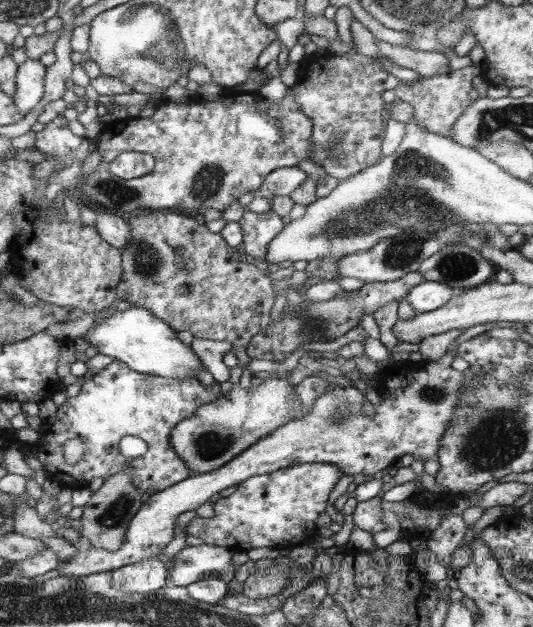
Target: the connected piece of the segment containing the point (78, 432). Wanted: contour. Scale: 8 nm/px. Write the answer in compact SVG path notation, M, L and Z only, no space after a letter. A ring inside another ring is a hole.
M113 360L97 371L92 379L81 384L78 395L67 397L65 403L58 407L53 423L37 423L41 439L21 447L25 457L37 455L46 477L57 478L62 483L76 480L90 483L94 477L107 479L117 472L129 472L133 478L131 484L135 484L139 492L150 492L151 495L195 475L173 449L171 433L177 424L195 415L201 405L222 395L220 383L205 388L196 377L171 379L139 373L126 362ZM126 435L134 435L147 442L147 453L143 457L128 459L119 451L119 442ZM68 439L81 439L85 443L85 454L75 464L67 462L63 456L63 443Z

